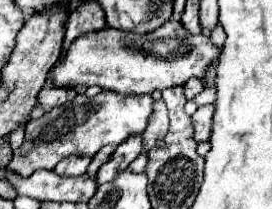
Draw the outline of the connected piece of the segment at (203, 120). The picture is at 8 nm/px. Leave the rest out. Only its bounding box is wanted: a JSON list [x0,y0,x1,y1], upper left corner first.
[193,104,215,140]

